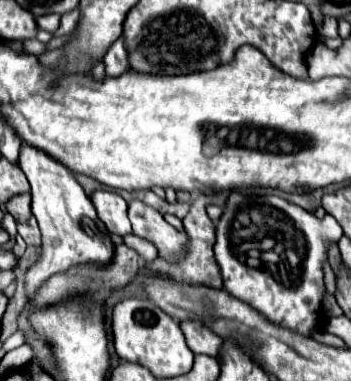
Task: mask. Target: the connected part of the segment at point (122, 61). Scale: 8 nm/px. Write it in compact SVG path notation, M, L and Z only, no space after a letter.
M120 36L104 54L104 64L106 64L106 74L116 76L128 70L128 52L124 46L124 36Z

